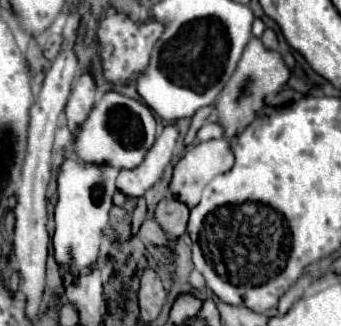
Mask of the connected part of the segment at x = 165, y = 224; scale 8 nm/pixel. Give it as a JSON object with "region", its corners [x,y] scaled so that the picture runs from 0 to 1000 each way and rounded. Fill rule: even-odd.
{"region":[[[481,607],[481,613],[469,613],[469,626],[457,638],[457,675],[499,718],[499,730],[522,730],[545,706],[551,650],[557,650],[551,632],[534,626],[528,613]]]}

